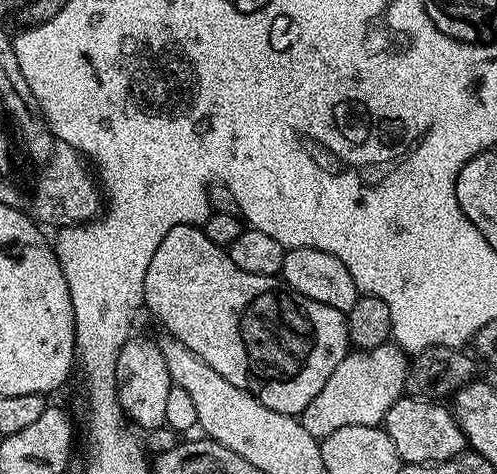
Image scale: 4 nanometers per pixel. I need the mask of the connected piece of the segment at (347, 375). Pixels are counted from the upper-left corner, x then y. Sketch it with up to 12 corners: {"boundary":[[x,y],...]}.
{"boundary":[[392,341],[353,350],[298,416],[319,441],[383,424],[405,394]]}

